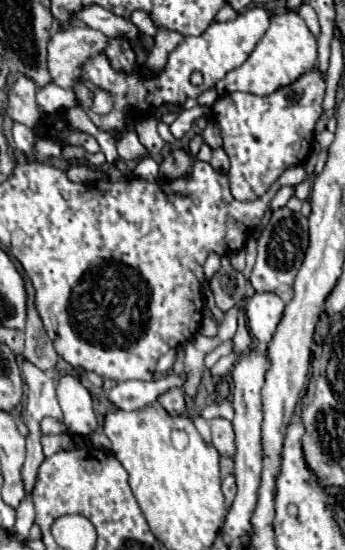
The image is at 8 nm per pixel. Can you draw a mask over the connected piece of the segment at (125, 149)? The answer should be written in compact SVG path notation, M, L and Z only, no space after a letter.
M134 130L124 132L124 134L118 138L116 146L118 146L120 158L126 160L126 162L128 162L128 160L142 160L142 158L148 156L148 150L142 146L142 142L138 140L138 134L136 134Z

